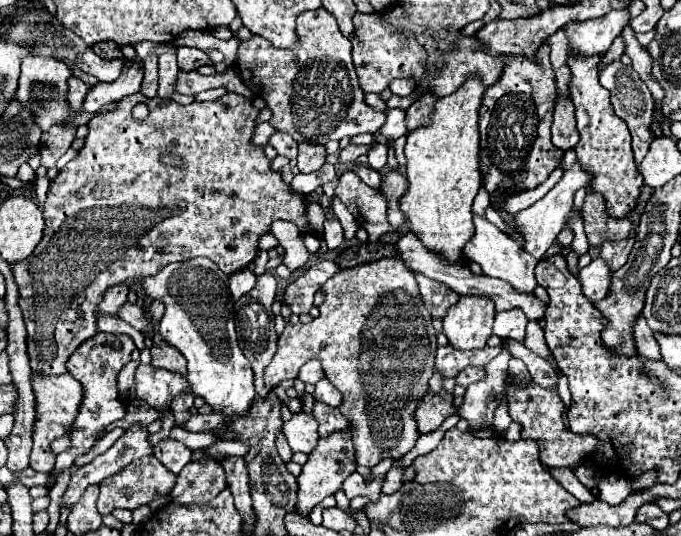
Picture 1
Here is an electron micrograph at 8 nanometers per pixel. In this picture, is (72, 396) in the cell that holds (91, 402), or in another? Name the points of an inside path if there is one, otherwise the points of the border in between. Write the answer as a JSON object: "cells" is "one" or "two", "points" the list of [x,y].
{"cells":"two","points":[[67,372],[75,380],[79,381],[83,389],[82,404],[79,406],[78,416],[74,419],[74,422],[71,422],[67,434]]}

